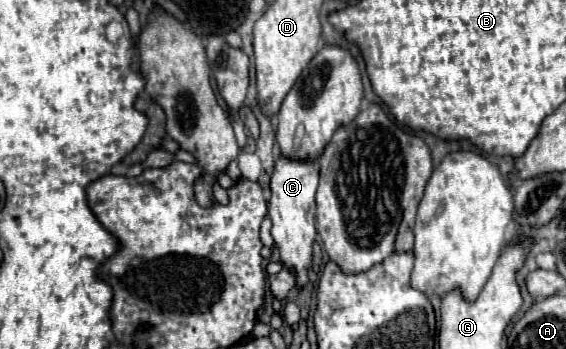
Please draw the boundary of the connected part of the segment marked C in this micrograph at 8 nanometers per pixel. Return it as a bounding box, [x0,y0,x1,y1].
[268,157,318,289]

